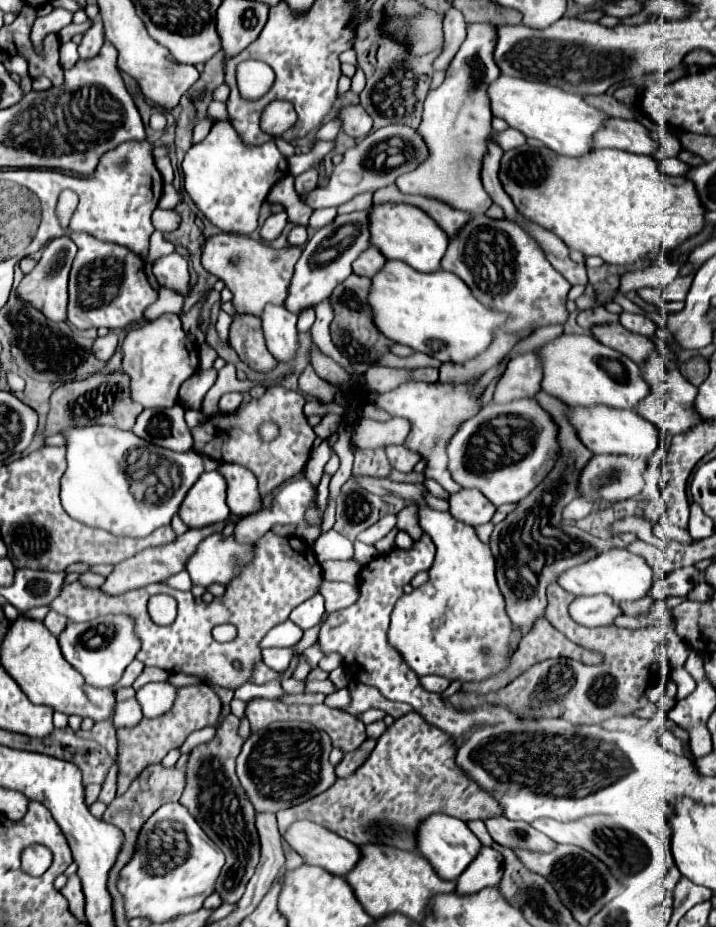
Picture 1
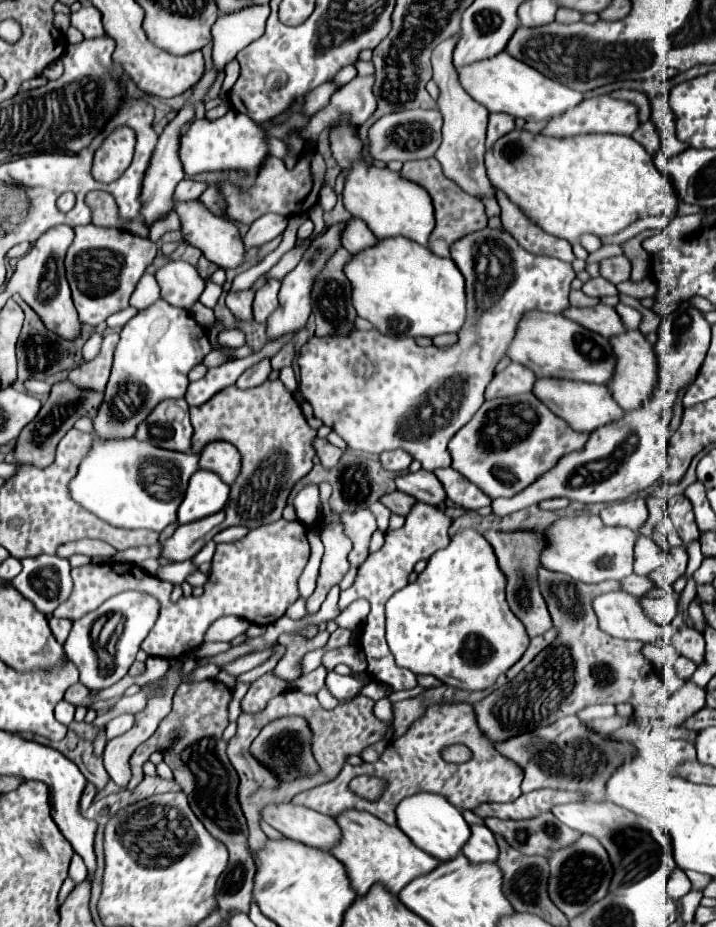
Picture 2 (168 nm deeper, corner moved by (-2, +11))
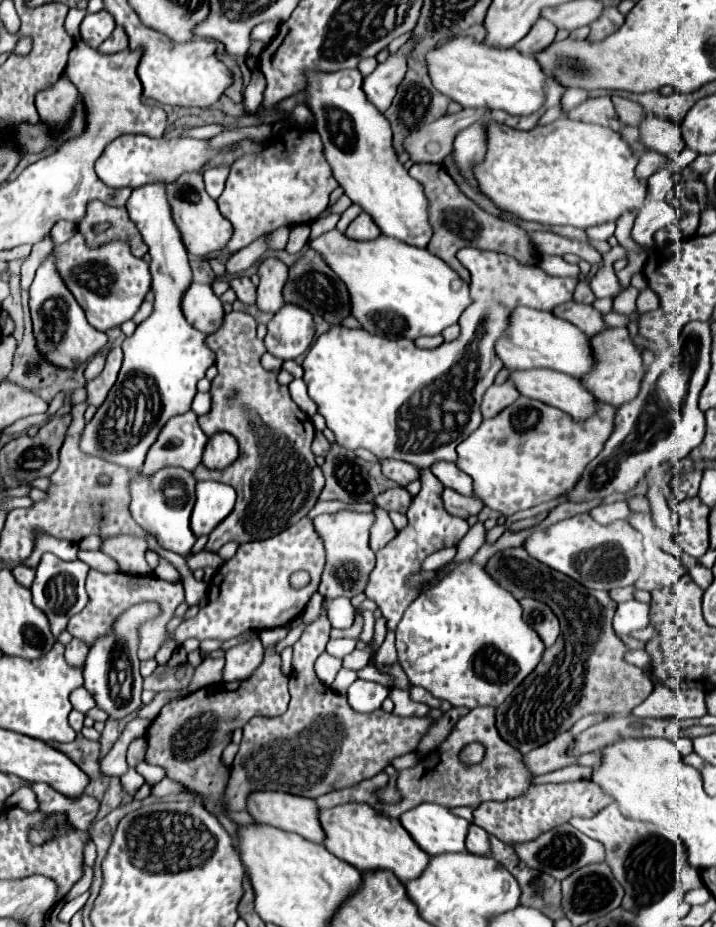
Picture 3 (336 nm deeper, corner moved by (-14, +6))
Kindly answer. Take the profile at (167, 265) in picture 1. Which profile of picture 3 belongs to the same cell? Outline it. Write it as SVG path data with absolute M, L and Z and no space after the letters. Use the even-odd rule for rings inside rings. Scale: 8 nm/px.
M193 282L183 296L183 314L187 322L203 334L217 332L223 324L223 304L209 284Z

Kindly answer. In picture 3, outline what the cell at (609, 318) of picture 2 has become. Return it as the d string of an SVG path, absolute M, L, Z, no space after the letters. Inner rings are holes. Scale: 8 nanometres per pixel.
M573 300L567 302L567 304L559 304L553 310L553 314L557 318L563 318L563 320L575 324L587 336L595 336L605 328L601 314L593 306L579 304L579 302L573 302Z

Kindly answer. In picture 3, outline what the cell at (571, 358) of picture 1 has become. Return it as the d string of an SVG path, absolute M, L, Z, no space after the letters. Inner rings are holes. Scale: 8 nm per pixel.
M517 306L511 312L507 332L495 342L495 352L511 370L529 370L529 368L549 368L575 378L581 378L595 364L589 338L579 332L571 322L565 322L551 312L533 310L527 306Z

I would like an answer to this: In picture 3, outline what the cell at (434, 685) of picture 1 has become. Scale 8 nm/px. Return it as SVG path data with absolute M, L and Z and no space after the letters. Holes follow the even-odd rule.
M413 686L411 688L411 700L413 702L423 702L423 704L427 704L429 708L441 708L441 700L435 700L425 688L419 688L419 686Z

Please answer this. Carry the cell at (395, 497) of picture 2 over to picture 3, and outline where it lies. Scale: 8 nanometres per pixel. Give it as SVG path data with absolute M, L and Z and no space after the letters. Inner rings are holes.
M389 488L387 492L381 492L379 496L375 496L375 504L379 508L385 508L387 512L397 510L405 514L411 504L411 494L405 488Z

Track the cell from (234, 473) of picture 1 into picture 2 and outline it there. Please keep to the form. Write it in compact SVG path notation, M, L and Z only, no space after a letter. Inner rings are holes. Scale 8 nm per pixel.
M215 441L203 449L199 465L203 469L215 471L223 479L223 483L233 485L241 471L241 455L231 443Z

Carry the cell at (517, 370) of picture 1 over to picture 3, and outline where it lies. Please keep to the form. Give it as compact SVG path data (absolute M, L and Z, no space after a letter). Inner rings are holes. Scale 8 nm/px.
M505 382L505 384L501 384L501 386L491 386L491 388L485 392L483 402L481 402L483 420L497 416L503 408L511 406L517 398L519 398L519 392L517 392L517 388L515 388L511 382Z

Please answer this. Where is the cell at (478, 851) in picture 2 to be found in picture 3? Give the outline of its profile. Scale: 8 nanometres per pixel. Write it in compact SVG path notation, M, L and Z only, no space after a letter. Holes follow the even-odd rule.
M475 824L469 826L467 830L467 838L465 838L465 848L471 852L471 854L479 854L479 856L485 856L489 854L489 840L487 840L487 832Z

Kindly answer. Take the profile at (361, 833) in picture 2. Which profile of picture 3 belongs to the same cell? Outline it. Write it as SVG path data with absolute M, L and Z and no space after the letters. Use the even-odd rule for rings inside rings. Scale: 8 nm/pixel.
M347 802L335 808L319 810L319 824L325 832L323 846L337 858L355 866L359 872L389 868L401 882L407 882L417 878L427 866L429 854L425 854L415 844L415 840L403 830L399 820L385 816L367 804Z

